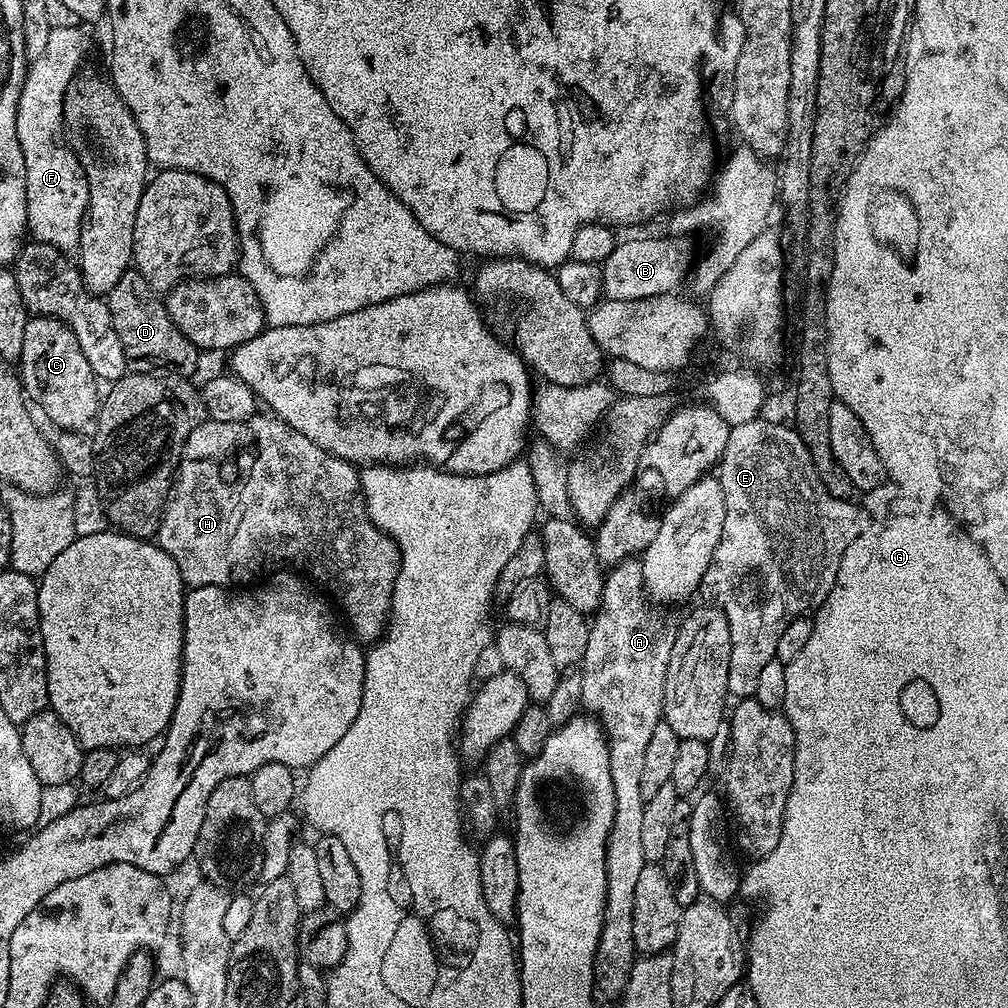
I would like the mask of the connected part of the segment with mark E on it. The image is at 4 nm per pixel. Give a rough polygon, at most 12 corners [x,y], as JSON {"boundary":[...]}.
{"boundary":[[733,424],[698,589],[755,697],[862,528],[795,427]]}

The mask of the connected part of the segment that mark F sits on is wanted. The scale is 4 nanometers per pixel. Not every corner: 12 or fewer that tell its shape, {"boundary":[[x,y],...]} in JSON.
{"boundary":[[57,23],[29,63],[16,129],[31,239],[80,247],[88,179],[62,136],[88,36]]}

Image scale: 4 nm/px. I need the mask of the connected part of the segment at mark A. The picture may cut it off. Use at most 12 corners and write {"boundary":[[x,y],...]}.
{"boundary":[[640,560],[604,577],[579,669],[608,737],[614,822],[596,988],[638,959],[642,765],[672,640]]}

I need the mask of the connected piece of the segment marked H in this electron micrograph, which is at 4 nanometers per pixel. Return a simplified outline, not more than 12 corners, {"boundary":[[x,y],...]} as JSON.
{"boundary":[[205,419],[158,543],[185,585],[295,570],[383,637],[400,549],[357,465]]}

